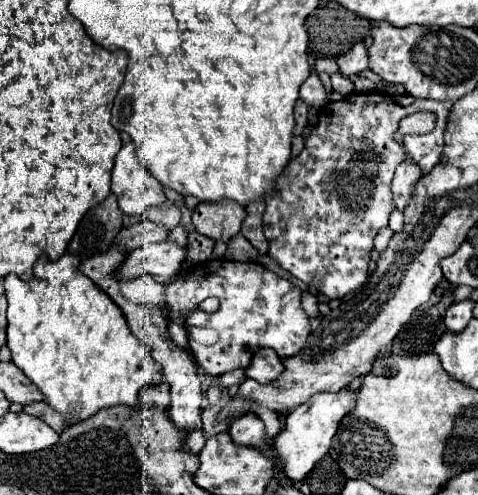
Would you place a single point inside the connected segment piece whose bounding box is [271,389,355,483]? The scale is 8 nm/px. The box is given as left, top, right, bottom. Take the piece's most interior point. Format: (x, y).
(309, 429)

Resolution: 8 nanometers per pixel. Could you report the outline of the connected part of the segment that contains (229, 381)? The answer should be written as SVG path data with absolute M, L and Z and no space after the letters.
M238 369L226 372L219 377L222 386L229 387L232 385L240 385L246 380L244 369Z

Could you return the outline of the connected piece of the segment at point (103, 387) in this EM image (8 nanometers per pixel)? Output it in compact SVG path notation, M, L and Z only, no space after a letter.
M71 253L61 255L59 261L41 255L29 281L21 281L17 275L5 277L5 295L9 301L7 347L13 353L13 363L41 389L45 401L67 415L71 423L89 419L89 415L95 415L103 407L139 405L141 389L151 385L155 377L161 377L161 365L153 359L151 349L129 331L121 309L79 271L79 263L81 259Z

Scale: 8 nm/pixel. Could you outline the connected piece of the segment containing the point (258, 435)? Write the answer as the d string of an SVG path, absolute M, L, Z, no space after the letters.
M247 413L243 417L237 417L229 425L229 435L233 443L253 449L263 449L265 445L265 425L255 413Z

